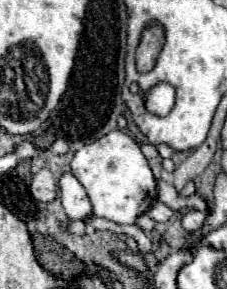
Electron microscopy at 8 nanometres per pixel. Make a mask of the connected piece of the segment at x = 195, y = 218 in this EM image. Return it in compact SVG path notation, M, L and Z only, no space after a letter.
M187 211L185 215L183 215L183 229L185 231L189 231L189 233L195 233L195 231L199 231L201 227L203 227L203 223L205 223L205 219L207 219L207 213L201 213L201 211Z

